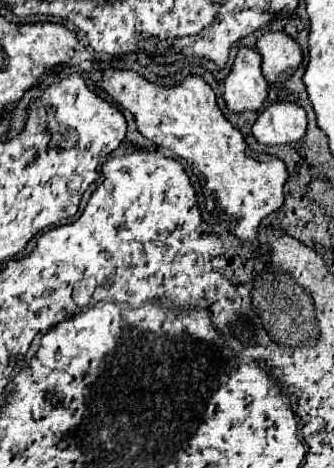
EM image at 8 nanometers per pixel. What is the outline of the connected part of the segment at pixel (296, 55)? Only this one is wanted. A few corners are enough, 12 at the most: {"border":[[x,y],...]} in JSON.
{"border":[[284,31],[258,39],[262,73],[284,81],[302,61],[300,45]]}

